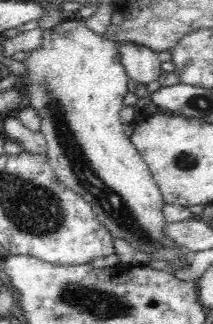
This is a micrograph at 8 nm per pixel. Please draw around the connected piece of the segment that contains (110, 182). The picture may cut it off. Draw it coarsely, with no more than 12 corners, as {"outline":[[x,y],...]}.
{"outline":[[41,30],[21,90],[58,179],[167,269],[165,199],[119,119],[115,41]]}

